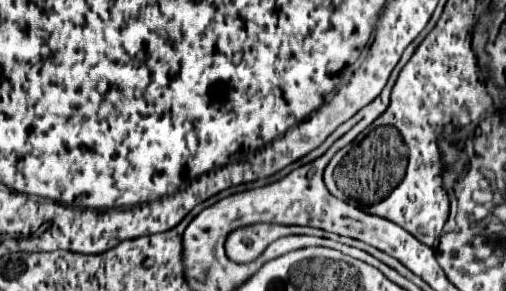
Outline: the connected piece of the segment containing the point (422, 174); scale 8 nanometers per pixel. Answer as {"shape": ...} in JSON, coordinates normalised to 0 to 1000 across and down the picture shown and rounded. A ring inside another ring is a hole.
{"shape":[[[824,491],[824,512],[808,512],[808,567],[804,567],[804,595],[800,595],[792,636],[785,636],[785,649],[777,649],[777,663],[769,677],[761,677],[761,691],[753,691],[753,704],[729,711],[725,732],[777,759],[777,766],[792,773],[796,787],[804,787],[812,808],[820,808],[820,732],[844,732],[848,711],[852,718],[868,711],[872,732],[887,732],[887,687],[872,636],[868,581],[856,574],[856,553],[864,540],[864,533],[856,533],[856,512],[860,512],[860,491]]]}

